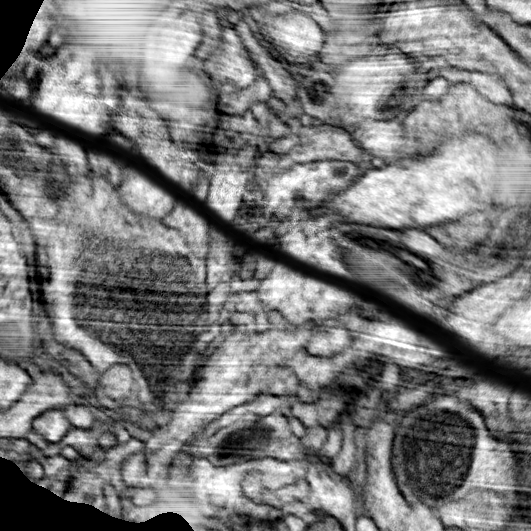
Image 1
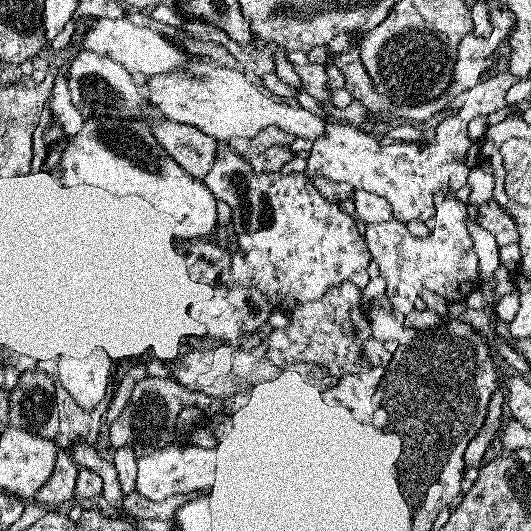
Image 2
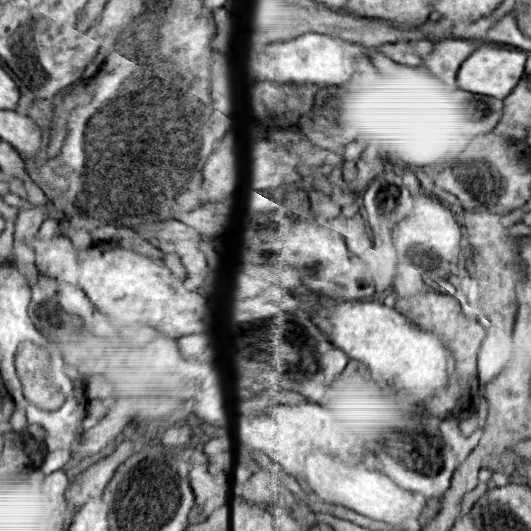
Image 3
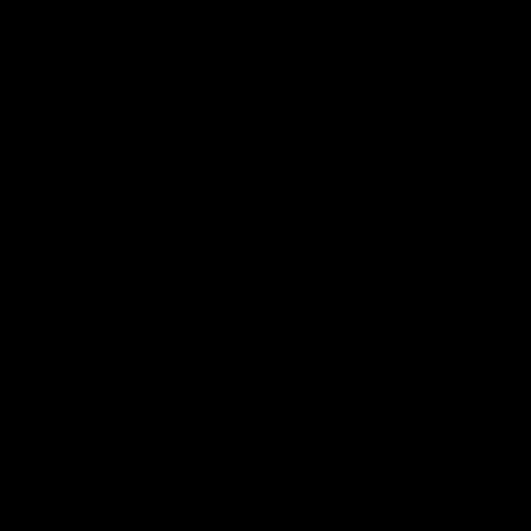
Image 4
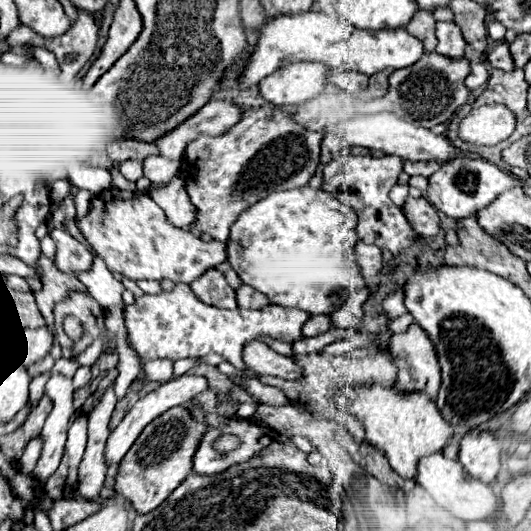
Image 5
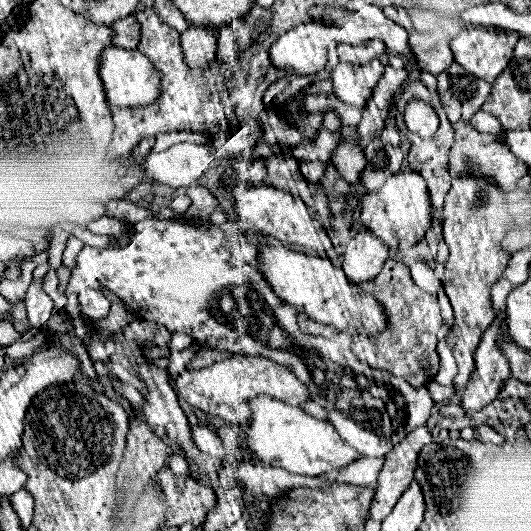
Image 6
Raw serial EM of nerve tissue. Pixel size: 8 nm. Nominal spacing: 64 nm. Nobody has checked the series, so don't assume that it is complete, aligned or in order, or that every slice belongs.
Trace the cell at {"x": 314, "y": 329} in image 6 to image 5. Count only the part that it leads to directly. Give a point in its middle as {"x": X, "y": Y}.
{"x": 419, "y": 369}

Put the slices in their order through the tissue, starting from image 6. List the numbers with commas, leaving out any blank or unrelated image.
6, 1, 3, 2, 5

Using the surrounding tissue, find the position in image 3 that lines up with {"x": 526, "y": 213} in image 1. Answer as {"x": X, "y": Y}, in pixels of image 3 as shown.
{"x": 399, "y": 423}

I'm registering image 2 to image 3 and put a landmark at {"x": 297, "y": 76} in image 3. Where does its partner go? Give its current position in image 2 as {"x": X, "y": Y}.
{"x": 176, "y": 455}

